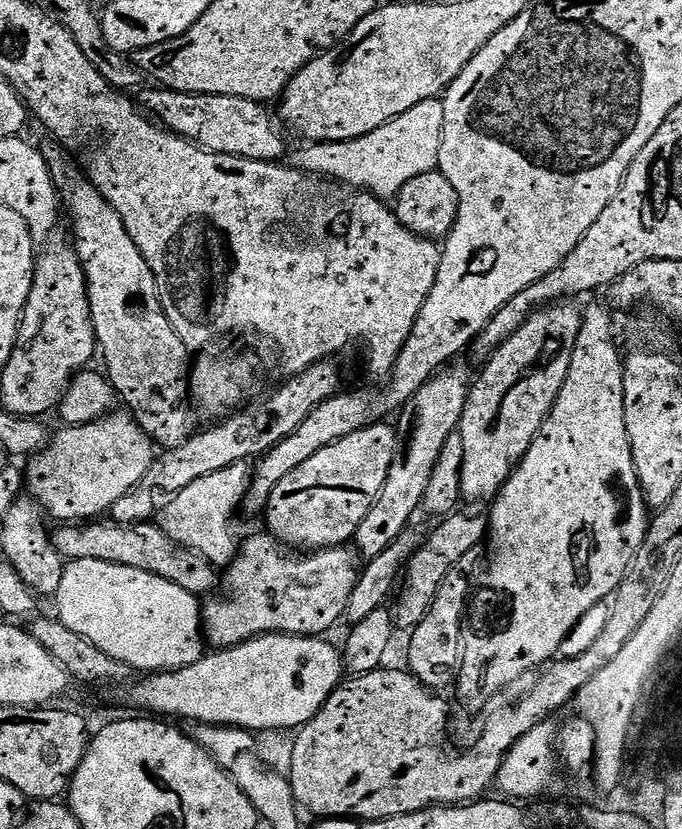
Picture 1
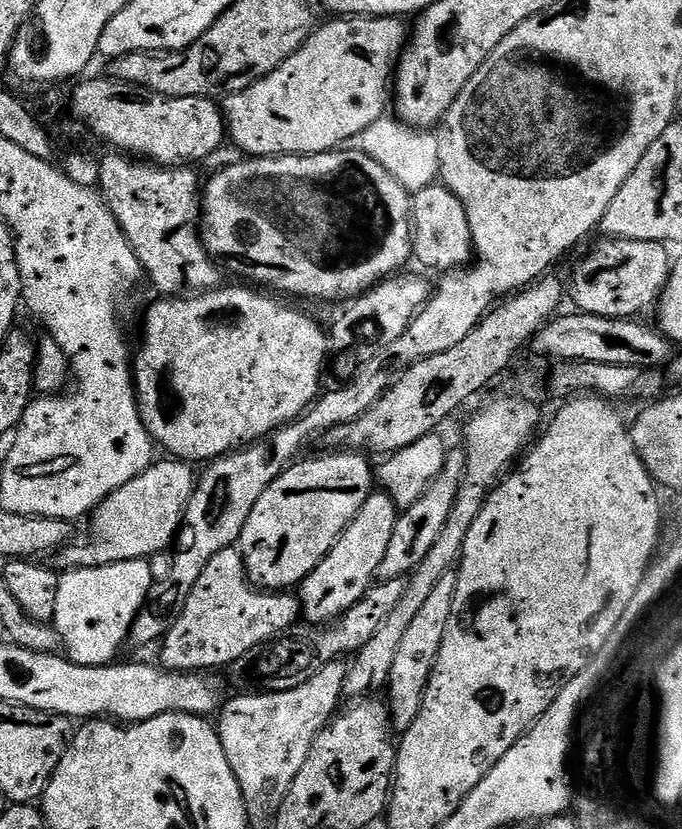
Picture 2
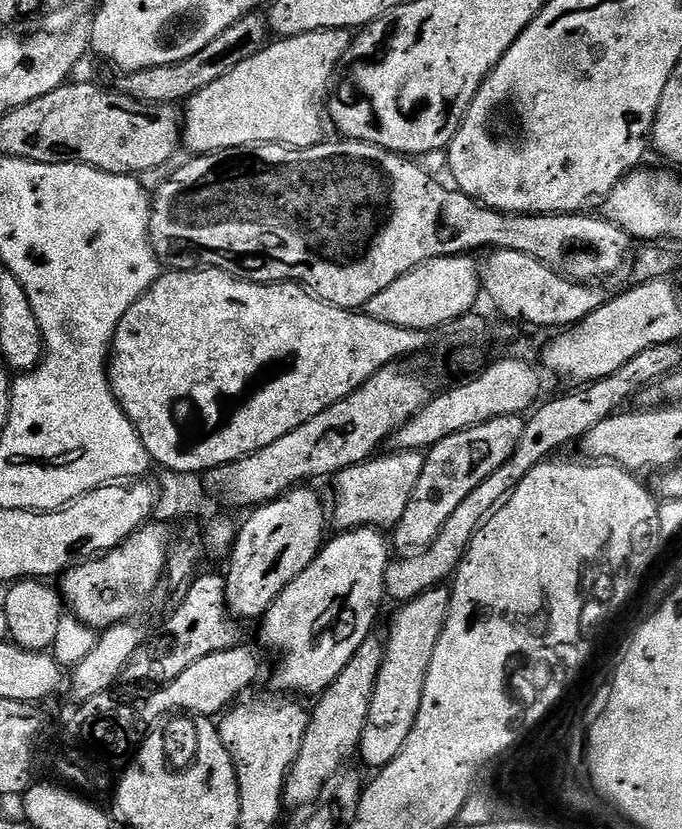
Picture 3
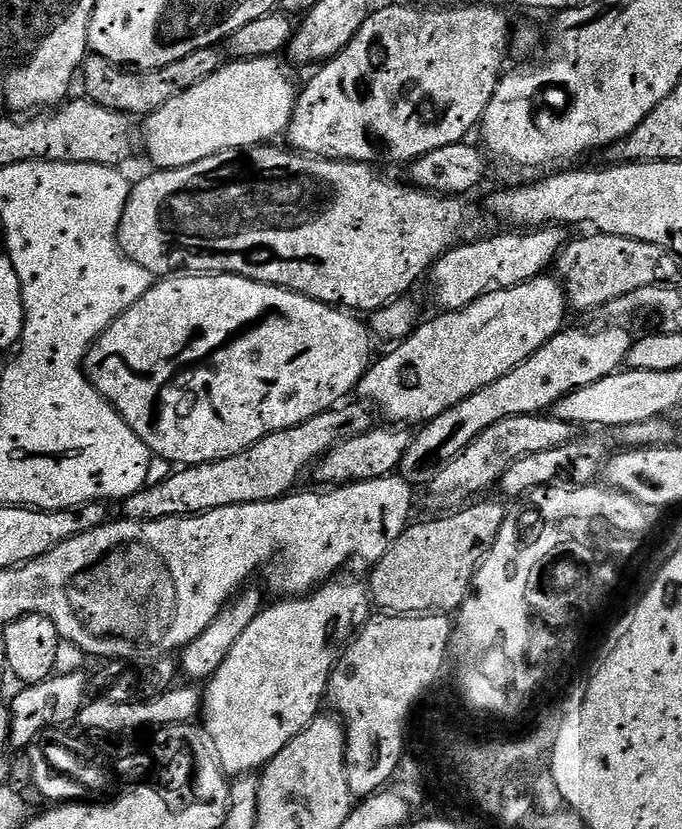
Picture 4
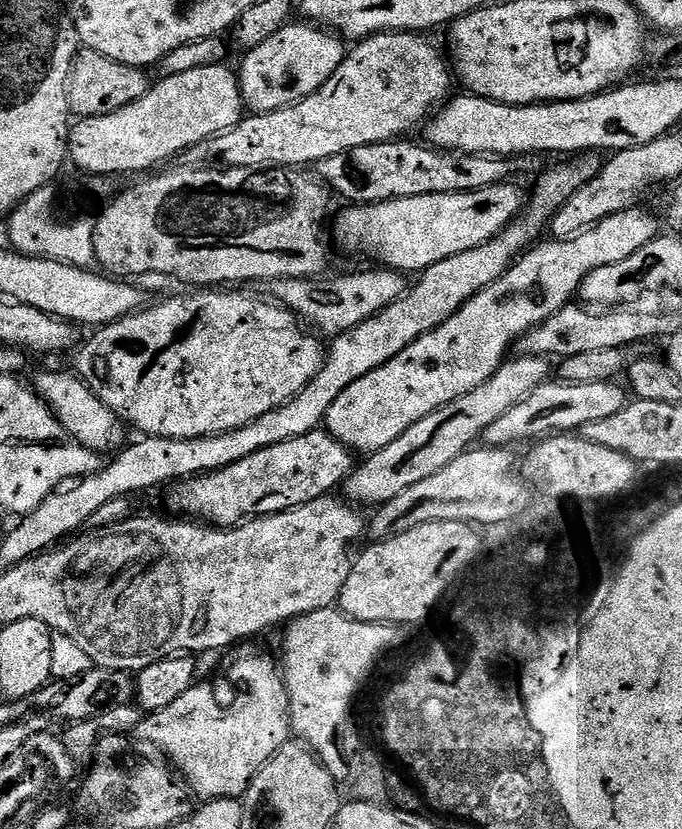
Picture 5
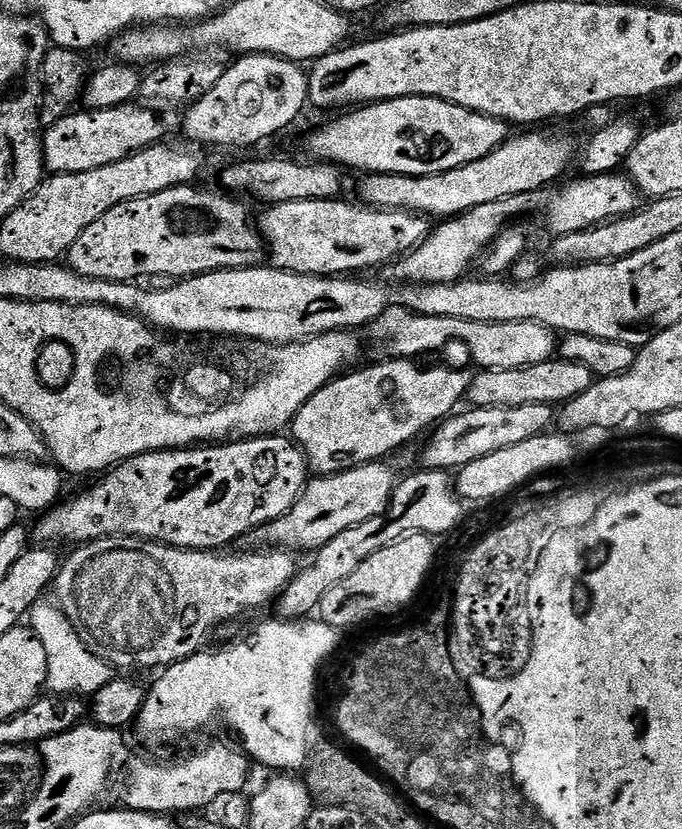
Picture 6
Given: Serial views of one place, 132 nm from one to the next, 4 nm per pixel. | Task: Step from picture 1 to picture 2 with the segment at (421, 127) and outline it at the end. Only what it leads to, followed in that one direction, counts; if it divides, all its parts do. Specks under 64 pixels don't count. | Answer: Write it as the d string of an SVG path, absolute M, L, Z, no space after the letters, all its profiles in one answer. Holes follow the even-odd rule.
M382 118L374 122L358 138L358 151L374 158L378 166L390 173L409 194L415 194L437 183L440 175L438 162L438 142L436 132L411 128L409 124L401 124L399 119Z

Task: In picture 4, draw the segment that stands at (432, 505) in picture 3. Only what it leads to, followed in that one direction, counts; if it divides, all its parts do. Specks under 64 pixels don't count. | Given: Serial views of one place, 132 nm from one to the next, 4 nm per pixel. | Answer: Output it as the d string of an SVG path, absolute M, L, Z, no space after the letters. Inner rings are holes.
M552 414L506 418L482 433L469 448L462 450L462 454L455 456L433 478L426 488L426 492L429 492L428 500L432 504L463 505L464 496L470 495L471 492L484 492L492 483L493 487L514 462L530 454L542 454L542 450L554 450L569 443L573 439L572 432L573 429L569 425L563 424Z

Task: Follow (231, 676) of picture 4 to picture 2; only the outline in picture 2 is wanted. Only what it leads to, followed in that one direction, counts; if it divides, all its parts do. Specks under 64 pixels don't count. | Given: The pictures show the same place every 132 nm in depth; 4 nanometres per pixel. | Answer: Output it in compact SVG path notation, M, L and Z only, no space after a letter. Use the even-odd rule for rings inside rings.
M373 491L366 502L362 502L362 510L358 510L350 526L346 526L330 554L326 554L320 565L299 585L298 599L305 621L308 619L312 624L320 624L323 620L335 622L368 593L376 580L378 566L382 566L382 557L386 550L390 550L397 515L396 503L390 499L387 491Z

